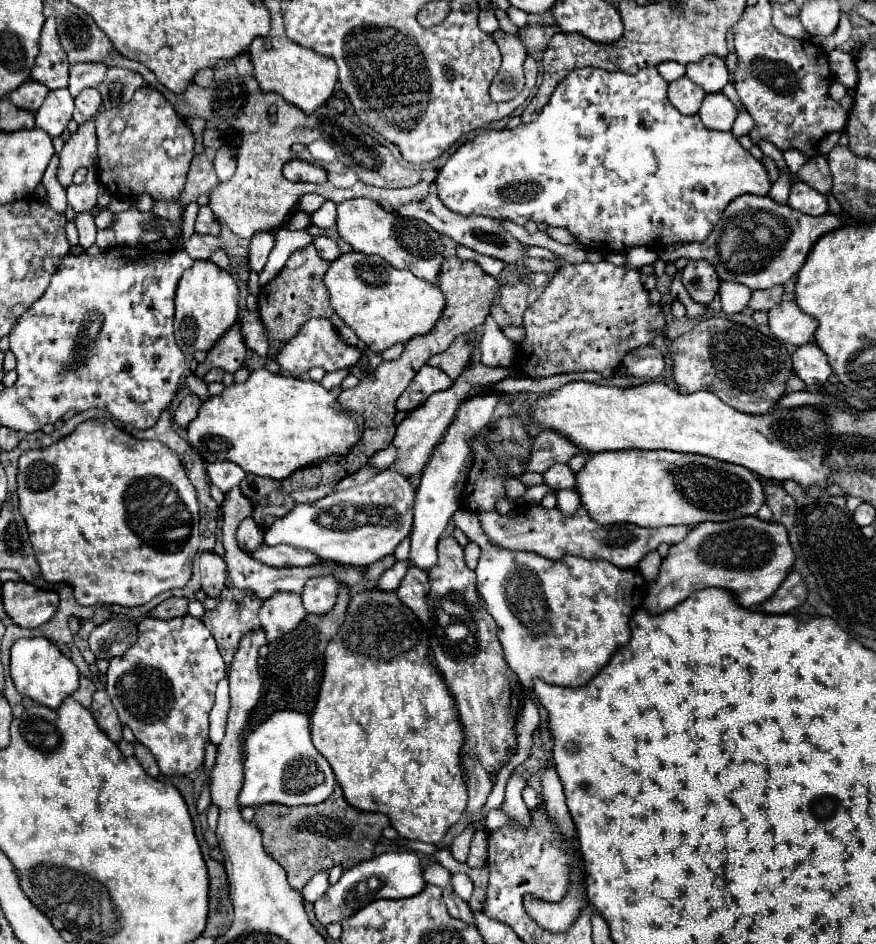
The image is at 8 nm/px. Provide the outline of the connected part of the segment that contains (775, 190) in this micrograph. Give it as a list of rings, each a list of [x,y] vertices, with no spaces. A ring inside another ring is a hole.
[[[783,170],[777,178],[777,182],[771,186],[771,192],[769,196],[781,204],[787,202],[787,196],[789,196],[789,188],[791,188],[791,182],[793,182],[793,174],[789,170]]]

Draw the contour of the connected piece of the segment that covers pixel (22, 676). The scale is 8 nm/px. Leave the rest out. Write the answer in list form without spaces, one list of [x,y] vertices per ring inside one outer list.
[[[21,638],[13,644],[11,678],[21,696],[27,696],[33,702],[49,708],[59,708],[61,702],[79,688],[77,666],[47,638]]]

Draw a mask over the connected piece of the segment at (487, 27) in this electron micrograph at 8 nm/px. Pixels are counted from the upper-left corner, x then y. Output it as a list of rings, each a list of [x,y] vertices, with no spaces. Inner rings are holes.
[[[481,10],[479,12],[479,26],[485,30],[485,32],[495,32],[499,30],[499,24],[497,24],[497,18],[491,10]]]

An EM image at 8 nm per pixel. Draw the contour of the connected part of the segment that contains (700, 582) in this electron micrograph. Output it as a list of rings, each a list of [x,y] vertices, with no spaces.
[[[743,516],[729,522],[719,522],[719,524],[701,522],[699,526],[693,528],[693,532],[689,532],[689,536],[681,544],[671,546],[667,558],[661,564],[659,578],[649,586],[649,594],[643,604],[649,612],[657,614],[657,612],[675,608],[693,592],[715,586],[715,588],[733,592],[743,608],[759,608],[763,602],[769,600],[769,596],[773,596],[779,590],[787,574],[793,570],[793,564],[795,564],[795,552],[789,544],[789,534],[787,534],[787,528],[779,522],[765,522],[757,516]]]

